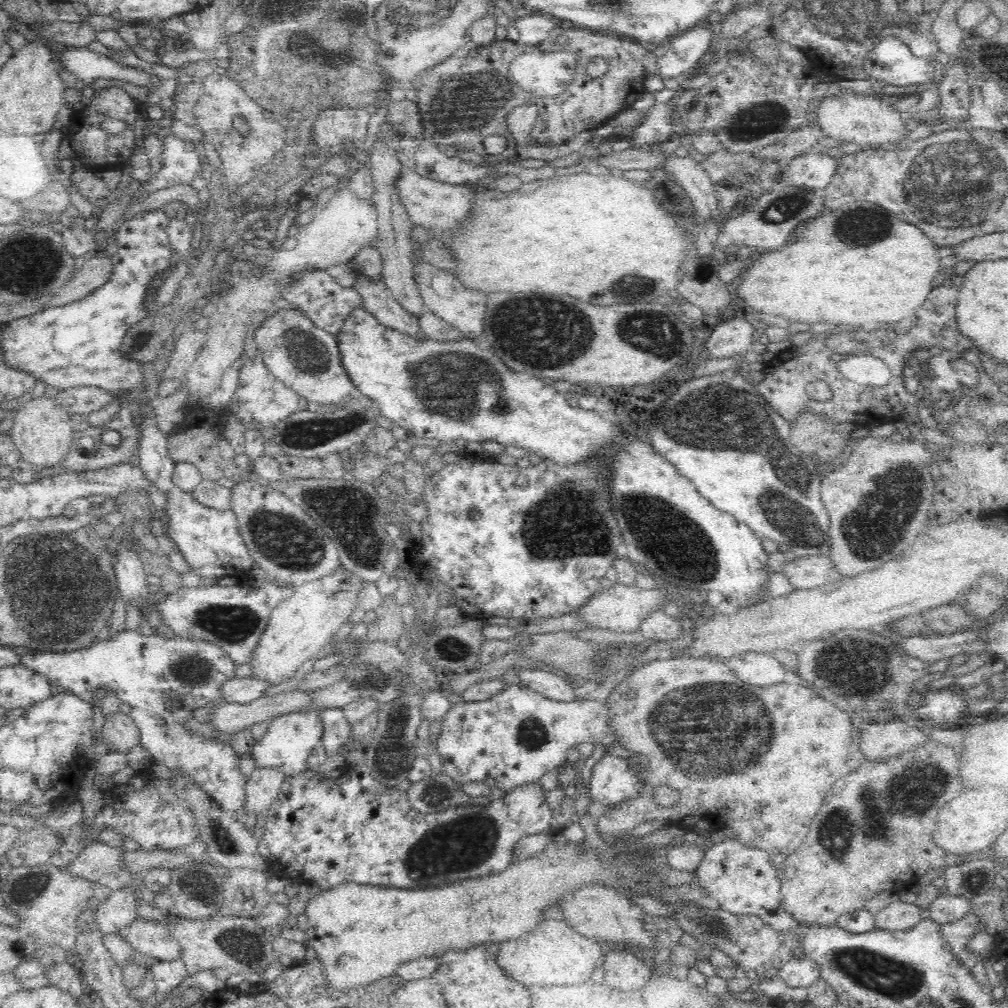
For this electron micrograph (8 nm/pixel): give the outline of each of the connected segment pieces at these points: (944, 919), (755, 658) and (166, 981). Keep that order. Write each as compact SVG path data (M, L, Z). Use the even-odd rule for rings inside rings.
M944 892L935 900L926 915L942 924L960 922L973 913L974 904L971 899Z
M748 652L742 656L734 656L730 662L732 672L748 686L758 689L770 688L776 684L784 682L784 666L768 656L768 654L758 654L758 652Z
M180 958L171 961L149 961L150 979L155 983L157 992L168 994L178 988L188 975L185 962Z

